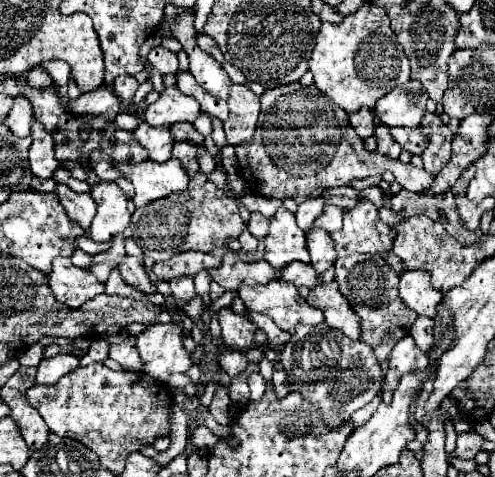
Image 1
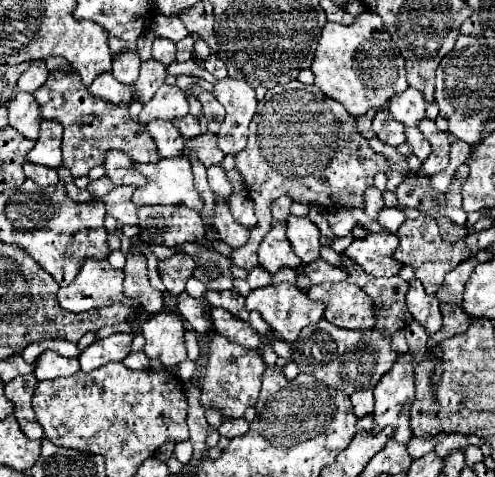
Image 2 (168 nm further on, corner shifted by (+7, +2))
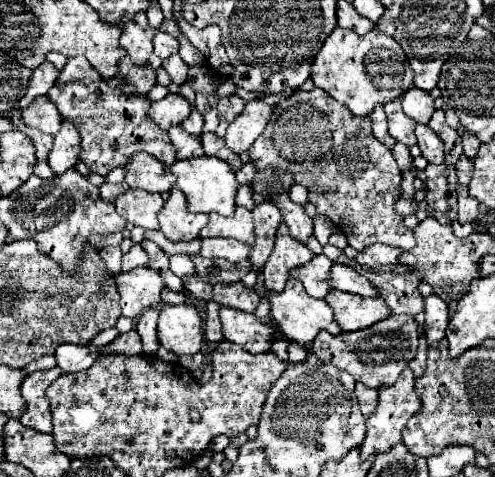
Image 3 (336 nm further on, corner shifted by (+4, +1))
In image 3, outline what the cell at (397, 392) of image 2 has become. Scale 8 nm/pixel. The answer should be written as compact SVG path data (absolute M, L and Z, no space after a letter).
M404 368L398 382L394 386L388 388L380 388L378 390L378 406L376 410L366 418L366 426L368 426L368 434L360 446L360 458L368 460L372 454L382 454L388 452L396 442L402 440L402 430L406 426L406 422L418 414L420 410L420 398L414 392L414 376L410 368Z

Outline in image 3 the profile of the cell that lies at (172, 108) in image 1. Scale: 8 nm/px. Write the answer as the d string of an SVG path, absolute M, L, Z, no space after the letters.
M168 94L166 98L152 102L152 106L150 106L150 118L162 130L168 130L170 126L182 124L184 118L188 118L190 112L192 112L192 106L180 94Z

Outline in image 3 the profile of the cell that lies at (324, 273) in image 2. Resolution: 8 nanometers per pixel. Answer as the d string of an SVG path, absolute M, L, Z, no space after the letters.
M334 264L334 266L332 266L332 278L330 278L330 282L332 282L332 286L334 286L336 290L344 290L344 292L358 294L358 296L364 296L364 298L374 298L374 296L378 296L376 286L372 286L366 276L358 274L358 272L356 272L354 268L350 268L350 266Z

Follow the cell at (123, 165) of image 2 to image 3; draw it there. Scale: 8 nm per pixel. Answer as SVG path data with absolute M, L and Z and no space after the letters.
M134 154L126 166L126 184L130 188L140 188L148 192L168 192L174 186L176 178L168 174L168 168L158 162L152 154Z

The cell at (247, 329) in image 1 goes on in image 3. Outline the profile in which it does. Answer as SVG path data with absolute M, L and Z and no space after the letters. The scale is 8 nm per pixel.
M220 308L220 320L226 340L240 344L252 354L270 352L270 344L278 332L278 326L272 320L262 322L256 314L244 314L242 310L232 308Z

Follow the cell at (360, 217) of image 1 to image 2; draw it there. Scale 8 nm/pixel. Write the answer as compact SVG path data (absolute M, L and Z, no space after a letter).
M367 233L363 239L355 239L347 249L345 255L351 257L363 271L377 275L377 277L391 277L397 275L401 265L395 261L393 251L397 249L399 241L395 235L383 233Z

